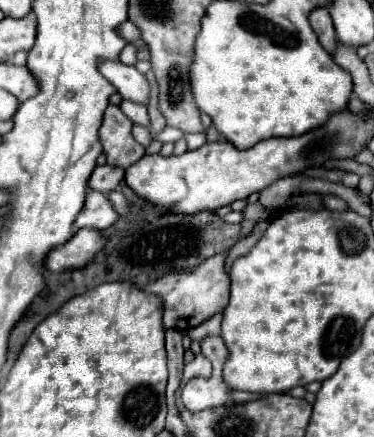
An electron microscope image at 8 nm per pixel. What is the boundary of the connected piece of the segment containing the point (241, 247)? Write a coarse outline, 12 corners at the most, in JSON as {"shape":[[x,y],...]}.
{"shape":[[260,222],[246,238],[238,240],[226,256],[226,272],[236,258],[246,256],[260,240],[268,222]]}

